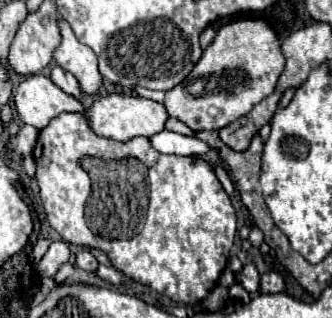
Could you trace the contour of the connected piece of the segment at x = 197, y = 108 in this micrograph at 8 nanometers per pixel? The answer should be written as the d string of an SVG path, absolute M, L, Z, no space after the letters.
M234 19L216 31L214 41L204 49L192 73L166 93L166 111L170 117L176 117L184 125L188 125L192 131L220 131L222 127L248 115L254 109L254 105L258 105L262 99L274 93L284 65L286 57L280 49L280 41L274 29L264 19Z

